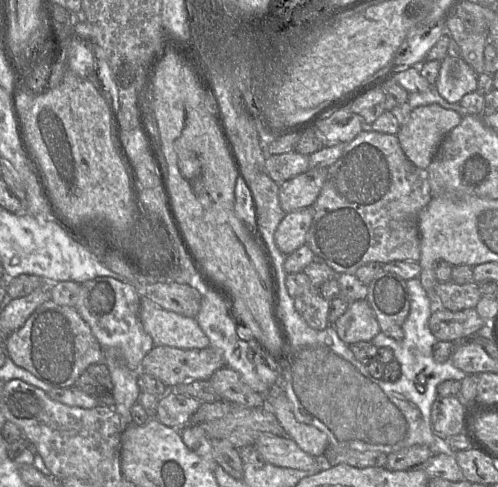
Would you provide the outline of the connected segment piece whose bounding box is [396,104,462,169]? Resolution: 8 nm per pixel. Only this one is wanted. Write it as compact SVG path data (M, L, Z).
M438 104L419 106L412 109L408 121L400 127L396 136L407 158L418 168L427 169L444 137L461 121L460 114Z

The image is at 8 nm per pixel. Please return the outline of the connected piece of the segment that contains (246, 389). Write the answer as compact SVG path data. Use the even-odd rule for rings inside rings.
M230 367L220 368L208 380L221 400L247 408L266 407L264 396L251 389Z

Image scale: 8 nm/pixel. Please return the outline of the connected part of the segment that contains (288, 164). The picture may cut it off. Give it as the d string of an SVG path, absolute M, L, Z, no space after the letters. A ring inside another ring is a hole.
M296 151L270 155L265 161L266 173L277 184L282 184L309 170L309 156Z

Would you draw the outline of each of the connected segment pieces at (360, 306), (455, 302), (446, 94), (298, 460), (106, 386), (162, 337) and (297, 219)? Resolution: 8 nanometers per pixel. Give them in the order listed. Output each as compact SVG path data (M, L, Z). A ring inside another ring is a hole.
M366 299L352 301L334 326L339 338L347 345L371 340L381 332L376 315Z
M453 281L439 282L435 290L443 308L453 312L475 308L482 297L475 282L463 285Z
M447 56L441 61L436 90L447 102L460 103L469 93L476 91L478 74L461 57Z
M261 434L253 445L267 464L305 471L320 471L317 460L305 453L288 436Z
M104 361L90 365L73 386L97 400L100 406L114 406L114 387Z
M147 297L140 299L140 319L155 346L178 349L203 349L210 346L196 318L167 311Z
M306 207L287 214L275 232L275 243L284 255L290 255L306 243L314 218L314 208Z

